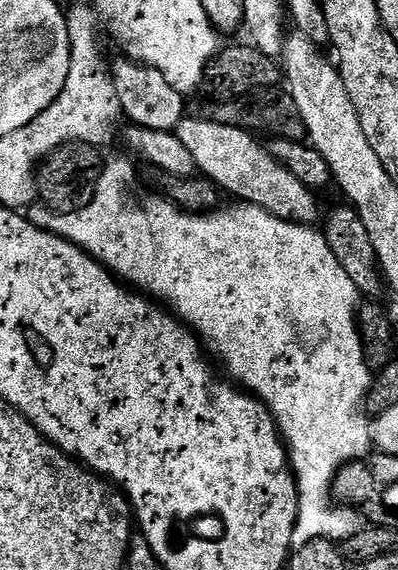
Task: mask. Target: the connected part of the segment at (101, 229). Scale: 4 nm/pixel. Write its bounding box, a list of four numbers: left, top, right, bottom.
[29,157,373,547]

